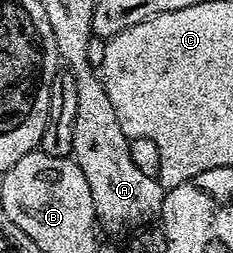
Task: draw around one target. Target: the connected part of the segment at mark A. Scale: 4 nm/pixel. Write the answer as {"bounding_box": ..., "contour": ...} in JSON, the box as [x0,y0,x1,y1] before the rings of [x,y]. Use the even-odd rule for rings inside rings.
{"bounding_box":[72,70,164,235],"contour":[[[85,70],[76,82],[76,124],[72,127],[72,157],[92,188],[92,208],[101,233],[129,235],[153,223],[162,213],[164,187],[153,173],[145,174],[130,155],[131,139],[116,118],[103,80]]]}

